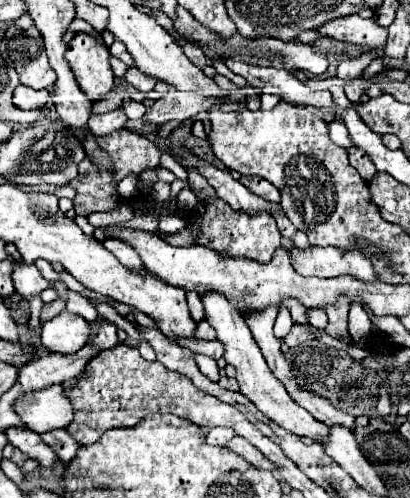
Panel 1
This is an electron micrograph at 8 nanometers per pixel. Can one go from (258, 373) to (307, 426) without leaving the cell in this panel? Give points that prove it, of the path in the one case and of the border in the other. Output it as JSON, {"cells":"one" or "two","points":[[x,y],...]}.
{"cells":"one","points":[[258,393]]}

